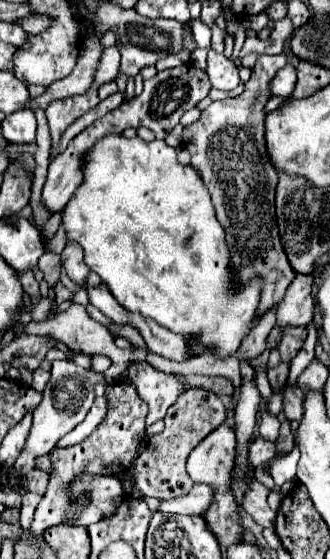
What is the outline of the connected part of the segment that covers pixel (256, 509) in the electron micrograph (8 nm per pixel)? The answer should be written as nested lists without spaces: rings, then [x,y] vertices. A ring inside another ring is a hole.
[[[250,476],[250,484],[248,484],[248,492],[244,494],[242,500],[242,508],[256,520],[256,524],[260,524],[262,528],[274,528],[274,512],[270,510],[266,498],[268,498],[270,490],[266,486],[262,486],[258,480],[254,480],[254,476]]]

